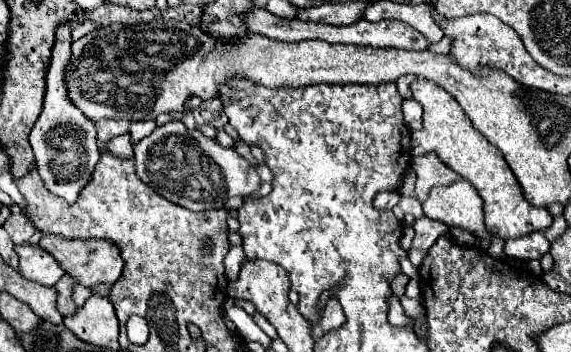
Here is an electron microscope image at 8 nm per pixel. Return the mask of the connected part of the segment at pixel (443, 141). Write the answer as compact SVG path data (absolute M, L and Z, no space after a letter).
M417 79L411 85L411 91L425 111L423 129L411 135L411 155L433 151L447 167L469 179L483 199L483 221L491 235L501 239L523 237L533 231L547 229L553 223L553 215L547 211L547 207L535 207L525 199L519 181L503 159L503 153L473 127L455 97L451 97L441 85L427 79Z

